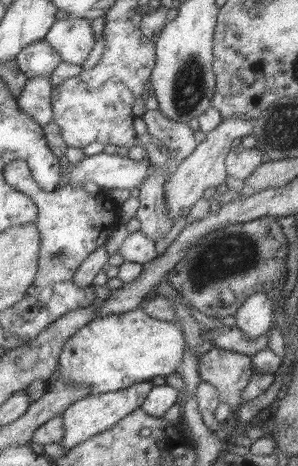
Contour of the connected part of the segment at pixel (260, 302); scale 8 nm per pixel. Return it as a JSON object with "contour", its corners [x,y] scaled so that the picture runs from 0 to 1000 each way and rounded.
{"contour":[[[899,627],[842,631],[789,670],[789,700],[832,725],[893,717],[913,700],[913,648]]]}

